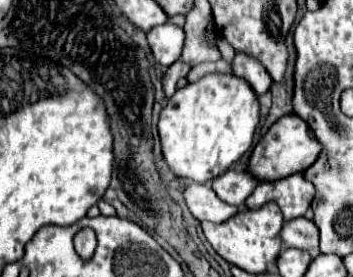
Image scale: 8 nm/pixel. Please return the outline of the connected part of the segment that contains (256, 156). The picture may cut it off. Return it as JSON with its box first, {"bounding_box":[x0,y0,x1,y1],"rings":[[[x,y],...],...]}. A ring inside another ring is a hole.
{"bounding_box":[248,113,322,181],"rings":[[[288,113],[288,115],[282,115],[280,119],[276,119],[276,123],[258,141],[258,145],[254,147],[254,151],[250,155],[248,171],[258,181],[278,181],[278,179],[284,179],[292,173],[300,173],[306,167],[310,167],[310,163],[314,163],[314,159],[318,159],[320,151],[322,151],[322,145],[314,139],[308,123],[302,117]]]}

